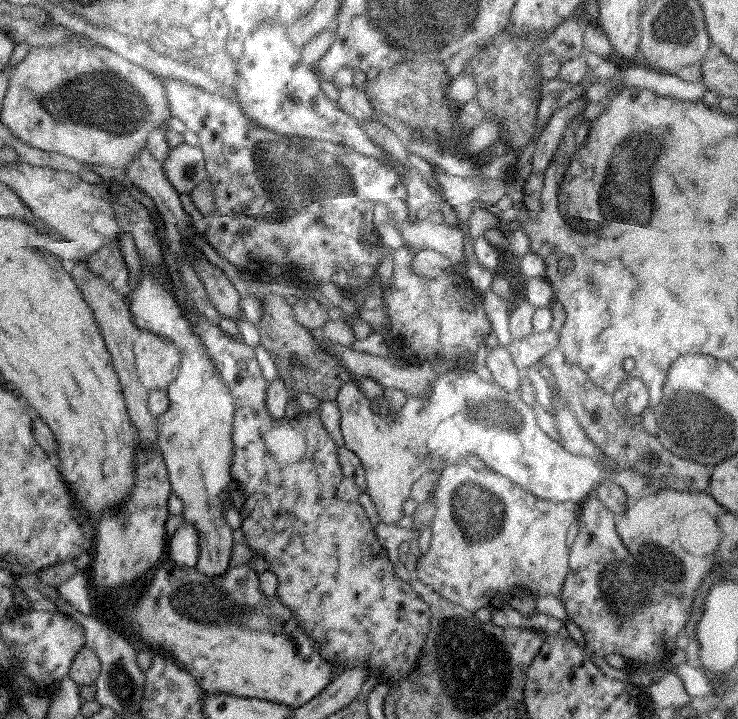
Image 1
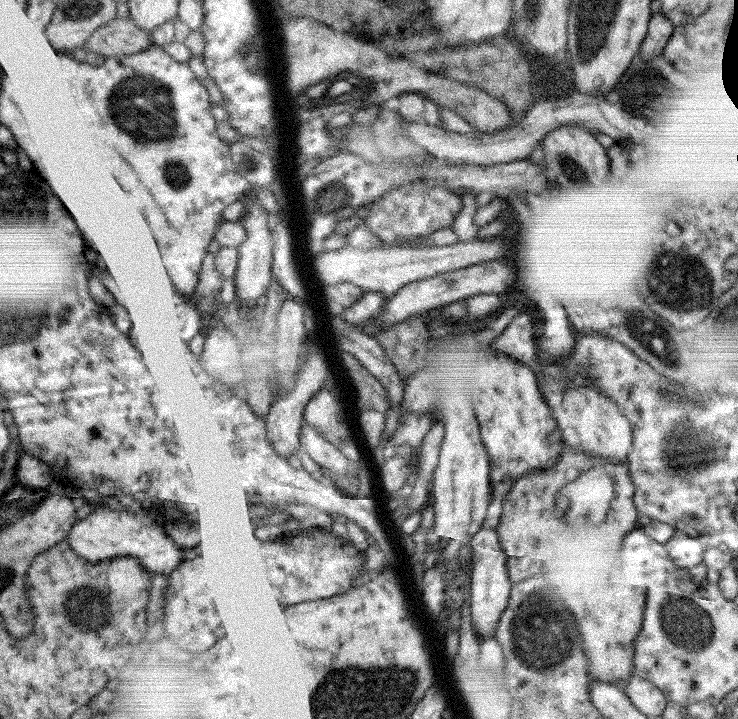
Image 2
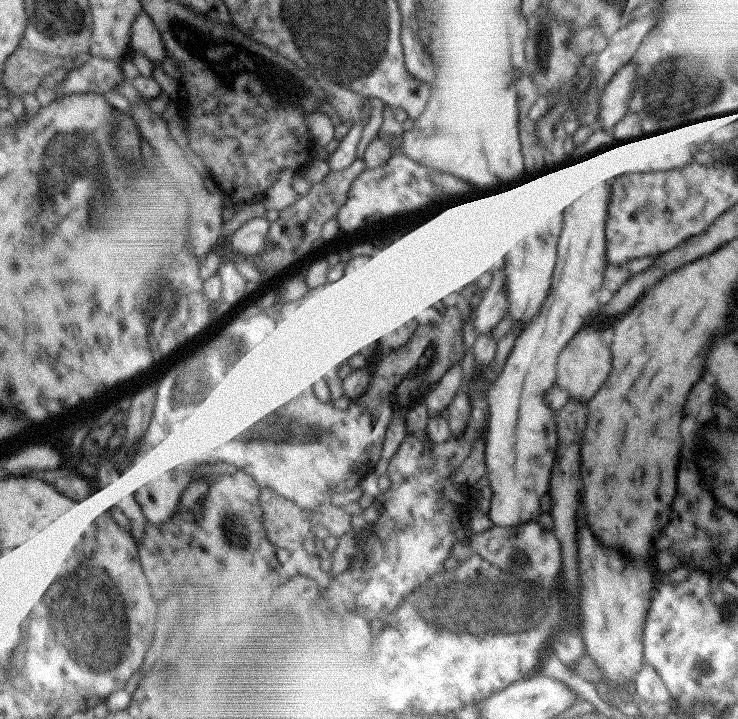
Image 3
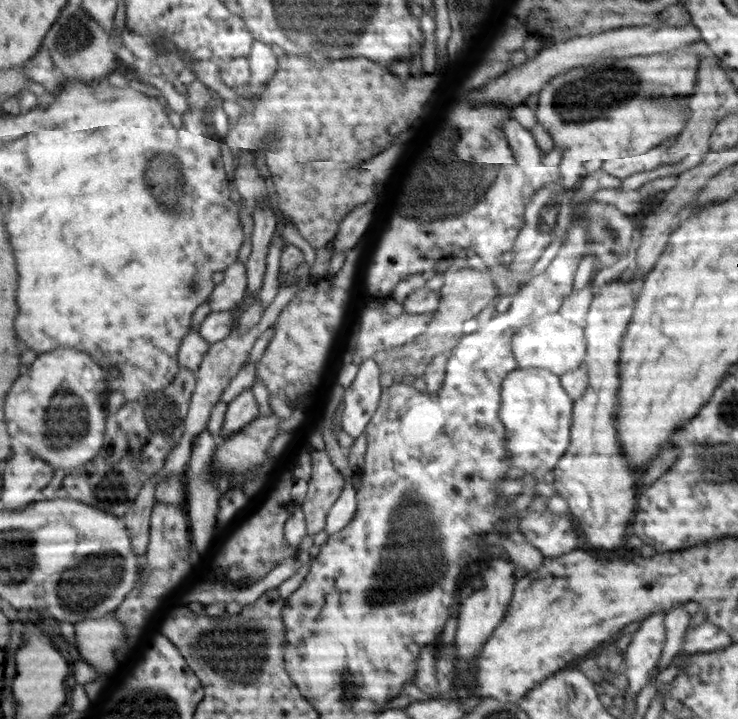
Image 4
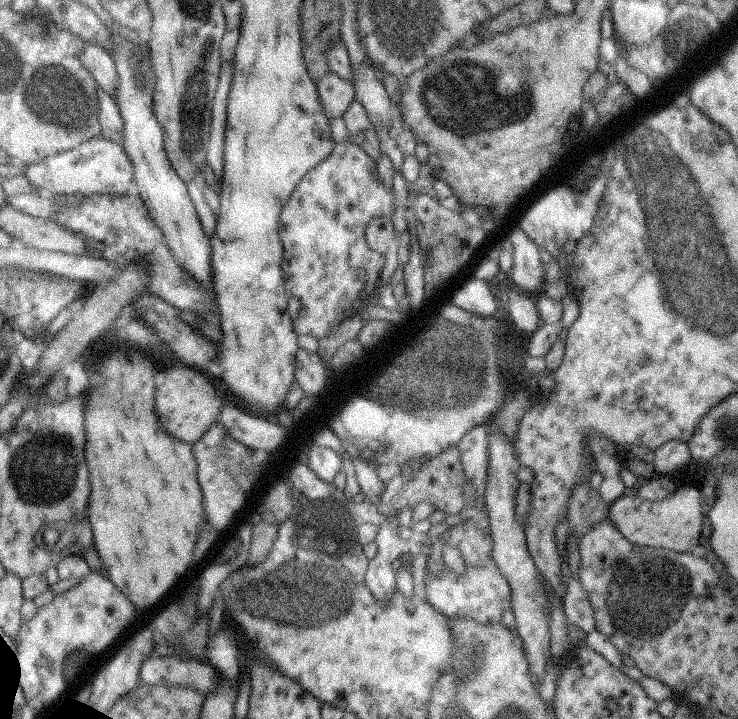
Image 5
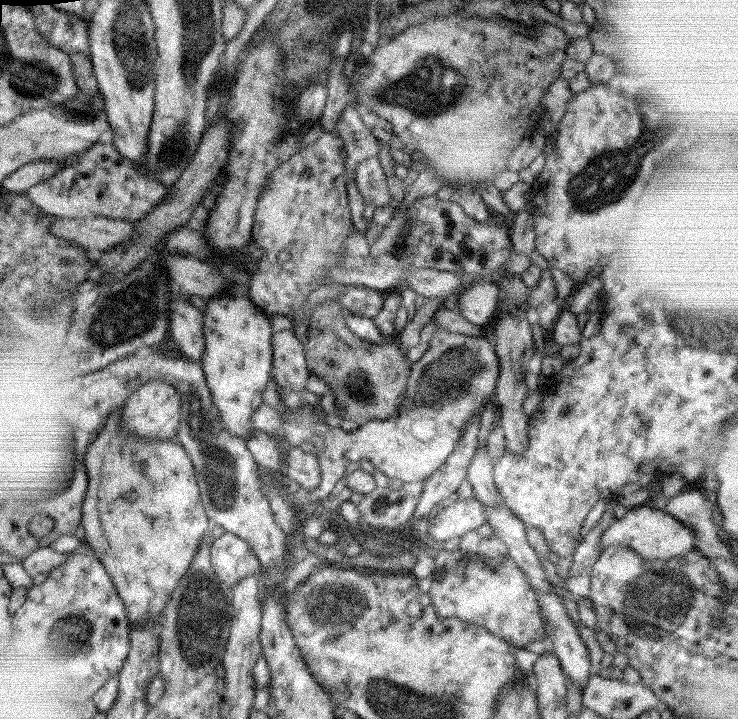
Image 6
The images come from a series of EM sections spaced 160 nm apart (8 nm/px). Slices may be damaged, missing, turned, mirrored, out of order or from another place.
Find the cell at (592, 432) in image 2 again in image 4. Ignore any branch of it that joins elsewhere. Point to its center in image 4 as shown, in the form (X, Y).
(552, 344)

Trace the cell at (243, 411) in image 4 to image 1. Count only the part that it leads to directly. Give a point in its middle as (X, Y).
(500, 362)

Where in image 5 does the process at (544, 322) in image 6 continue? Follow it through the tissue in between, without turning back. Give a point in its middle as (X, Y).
(528, 276)

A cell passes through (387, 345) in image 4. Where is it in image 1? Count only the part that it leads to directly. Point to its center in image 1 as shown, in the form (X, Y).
(417, 380)

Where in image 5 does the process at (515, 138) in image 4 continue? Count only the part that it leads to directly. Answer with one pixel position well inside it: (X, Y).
(101, 167)

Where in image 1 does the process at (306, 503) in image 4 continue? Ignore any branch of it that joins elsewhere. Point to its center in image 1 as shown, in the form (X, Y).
(462, 416)

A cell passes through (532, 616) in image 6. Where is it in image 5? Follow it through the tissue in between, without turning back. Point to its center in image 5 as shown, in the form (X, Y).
(481, 594)

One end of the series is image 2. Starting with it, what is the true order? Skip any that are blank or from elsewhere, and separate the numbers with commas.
2, 6, 5, 3, 1, 4

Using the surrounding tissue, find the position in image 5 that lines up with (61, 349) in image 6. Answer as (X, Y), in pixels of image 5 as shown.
(71, 359)

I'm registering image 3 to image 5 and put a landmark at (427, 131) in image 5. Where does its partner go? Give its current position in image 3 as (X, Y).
(321, 129)

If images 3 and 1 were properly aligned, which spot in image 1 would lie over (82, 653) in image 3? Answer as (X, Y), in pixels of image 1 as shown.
(642, 621)

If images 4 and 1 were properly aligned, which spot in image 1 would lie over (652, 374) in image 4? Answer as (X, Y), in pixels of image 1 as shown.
(74, 379)

